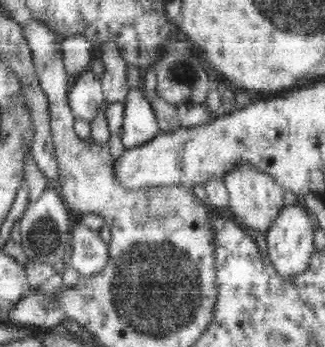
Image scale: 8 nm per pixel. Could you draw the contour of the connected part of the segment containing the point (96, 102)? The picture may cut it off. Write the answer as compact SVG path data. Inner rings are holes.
M89 69L82 71L72 78L68 97L74 117L90 122L105 104L101 77Z

